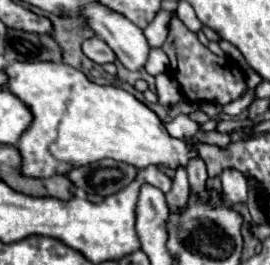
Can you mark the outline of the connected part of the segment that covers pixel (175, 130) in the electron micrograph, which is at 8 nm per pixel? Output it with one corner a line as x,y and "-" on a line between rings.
178,114
174,120
170,120
168,124
166,124
166,130
168,130
168,134
172,136
172,138
182,138
182,136
186,136
186,134
196,134
198,132
198,124
196,122
192,122
186,114

